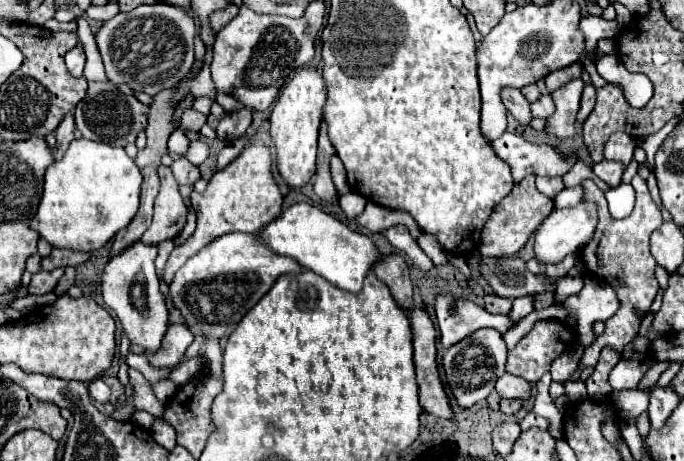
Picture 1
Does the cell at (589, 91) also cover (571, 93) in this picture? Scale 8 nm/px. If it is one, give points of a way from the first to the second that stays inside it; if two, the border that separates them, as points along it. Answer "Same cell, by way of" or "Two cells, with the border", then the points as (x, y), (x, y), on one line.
Two cells, with the border (578, 127), (576, 124), (576, 116), (578, 110), (580, 109), (580, 100), (582, 97), (583, 89), (585, 88), (586, 84)

